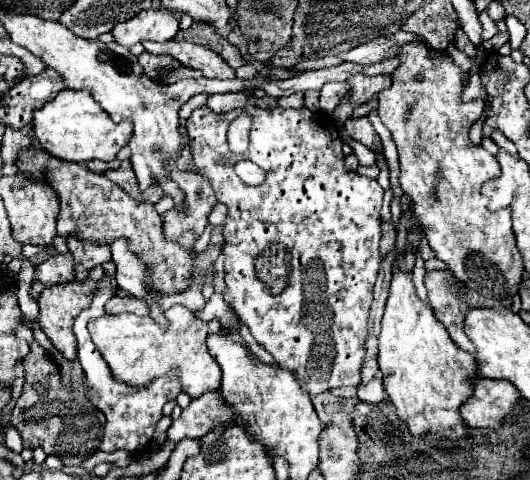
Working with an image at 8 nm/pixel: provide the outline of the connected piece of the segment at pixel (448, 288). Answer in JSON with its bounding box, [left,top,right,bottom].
[424,270,500,354]

